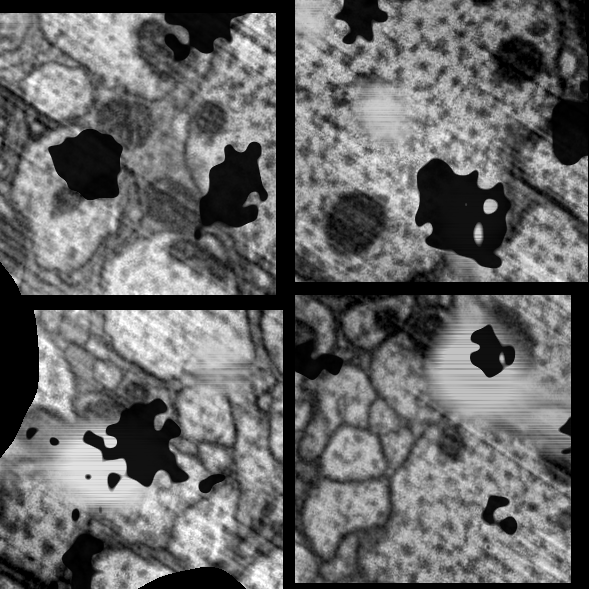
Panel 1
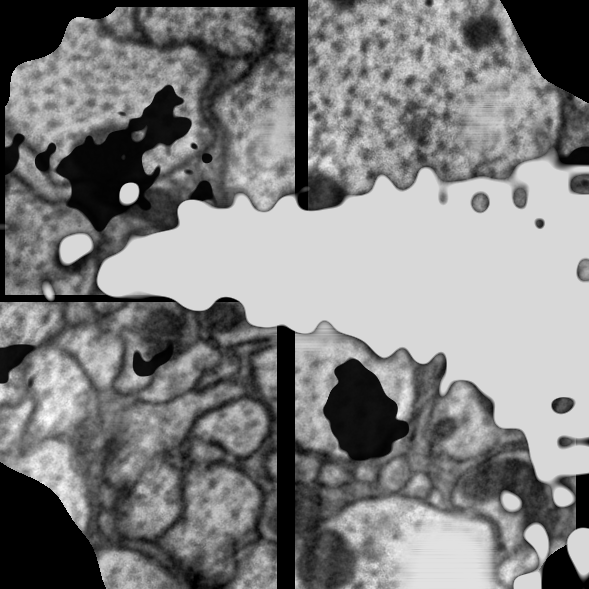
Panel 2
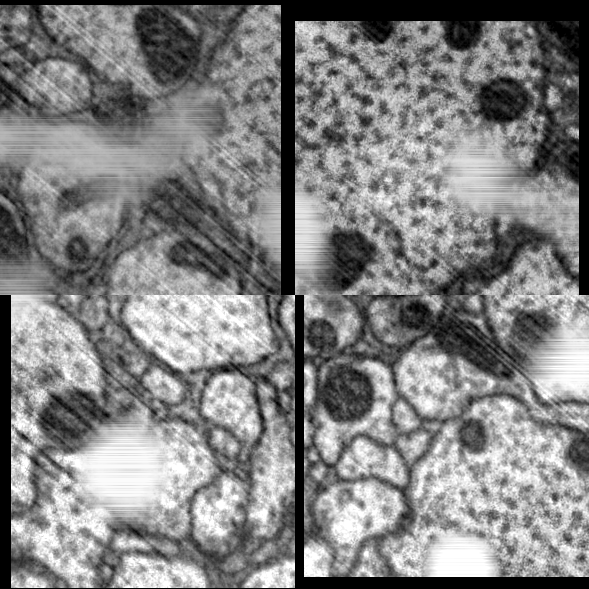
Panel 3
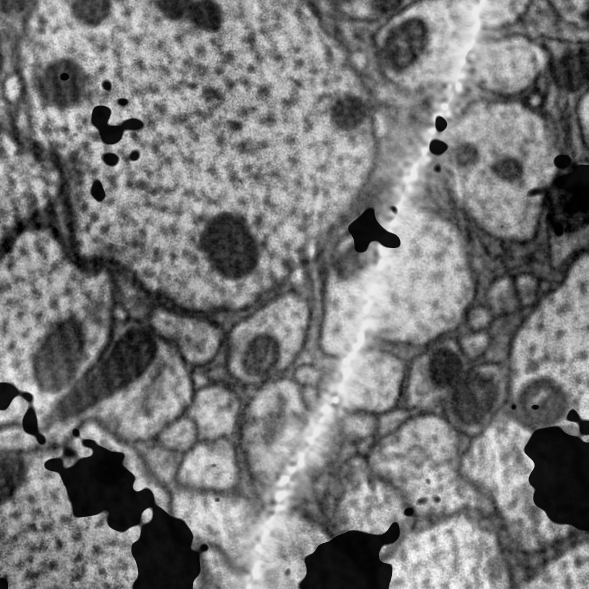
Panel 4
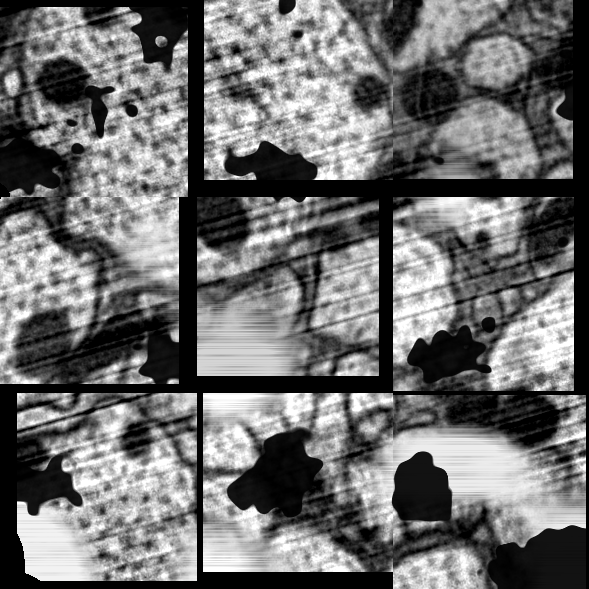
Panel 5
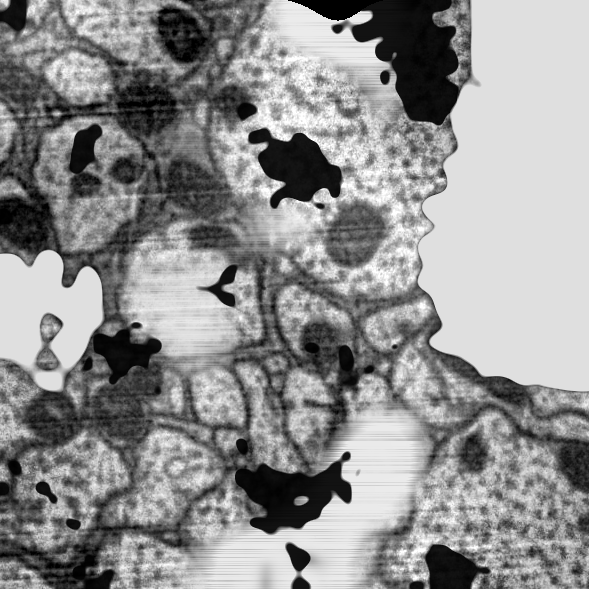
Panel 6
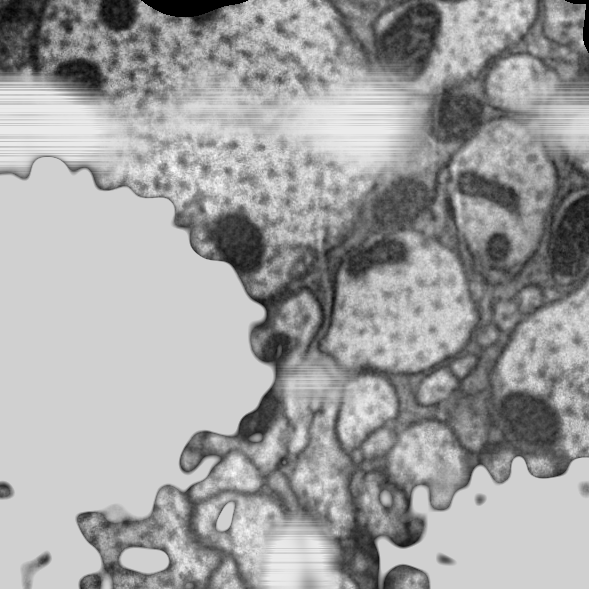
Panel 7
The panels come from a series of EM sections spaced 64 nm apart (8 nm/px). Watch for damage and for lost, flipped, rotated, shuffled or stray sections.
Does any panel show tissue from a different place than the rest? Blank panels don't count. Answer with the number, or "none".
none

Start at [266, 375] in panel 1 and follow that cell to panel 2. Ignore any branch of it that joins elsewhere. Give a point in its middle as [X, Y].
[228, 370]

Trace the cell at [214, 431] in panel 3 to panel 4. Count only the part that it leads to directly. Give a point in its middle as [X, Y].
[358, 426]

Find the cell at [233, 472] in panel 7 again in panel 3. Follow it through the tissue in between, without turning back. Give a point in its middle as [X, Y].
[361, 459]

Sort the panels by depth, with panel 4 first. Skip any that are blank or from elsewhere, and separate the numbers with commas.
4, 6, 1, 5, 2, 3, 7

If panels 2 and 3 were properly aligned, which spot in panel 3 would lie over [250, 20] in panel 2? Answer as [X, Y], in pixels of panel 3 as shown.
[536, 182]

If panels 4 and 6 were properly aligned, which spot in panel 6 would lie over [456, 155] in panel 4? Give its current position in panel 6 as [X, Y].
[135, 168]

